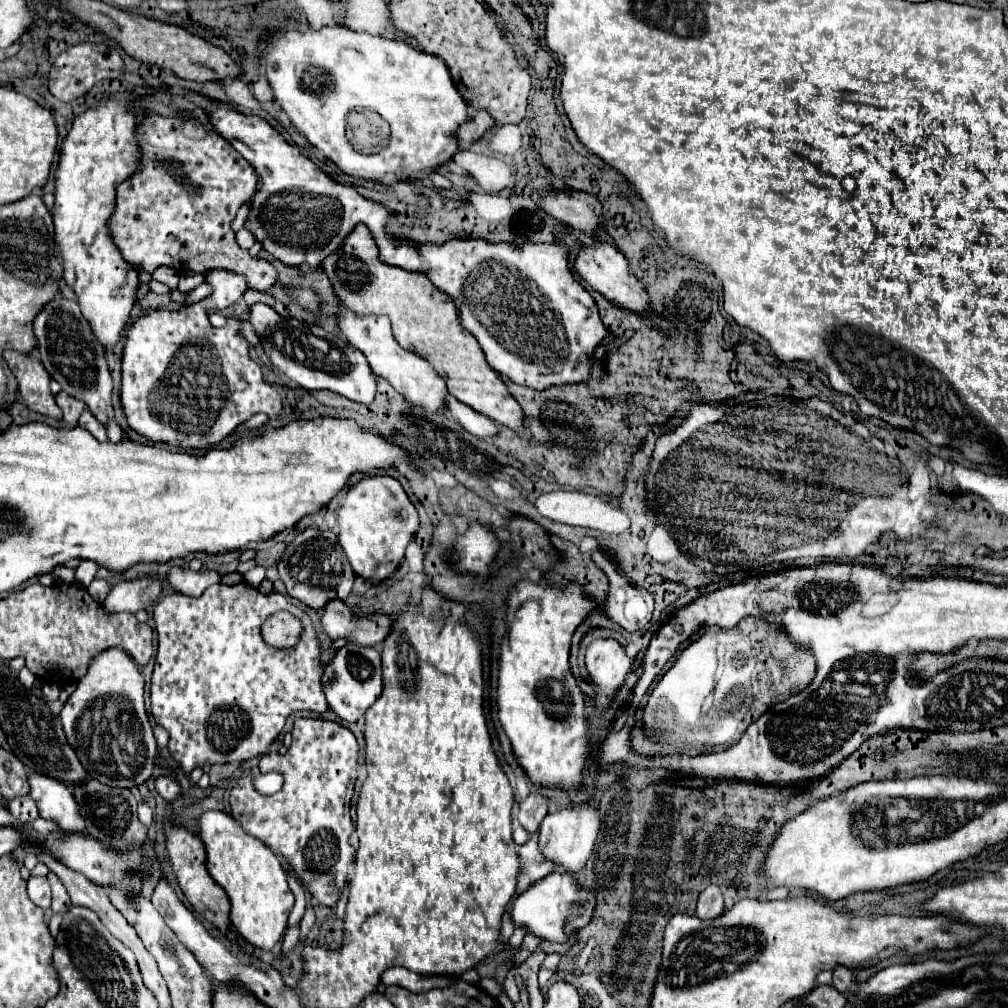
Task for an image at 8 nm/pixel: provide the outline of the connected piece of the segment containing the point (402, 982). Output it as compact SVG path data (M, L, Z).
M390 968L384 976L382 976L382 984L384 986L390 986L390 984L398 984L398 986L404 986L404 988L410 988L414 992L420 992L420 990L430 990L434 986L448 986L448 984L454 984L456 980L454 978L422 978L406 968Z

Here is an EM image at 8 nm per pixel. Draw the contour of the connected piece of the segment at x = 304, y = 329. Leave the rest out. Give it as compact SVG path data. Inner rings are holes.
M254 304L250 308L250 322L262 338L262 346L270 356L276 370L284 372L290 380L296 380L306 390L332 390L348 400L370 404L376 396L376 378L370 372L366 356L352 348L344 340L336 340L334 334L320 326L304 324L296 318L282 318L266 304Z

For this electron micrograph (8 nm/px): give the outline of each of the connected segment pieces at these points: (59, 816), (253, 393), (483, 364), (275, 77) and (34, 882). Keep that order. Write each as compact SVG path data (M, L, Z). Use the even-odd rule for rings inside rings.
M32 774L28 780L30 780L30 796L38 804L38 812L42 818L54 820L58 824L60 834L68 832L86 834L84 820L66 784L40 774Z
M204 302L188 304L172 312L148 310L132 322L124 338L120 400L128 426L134 432L152 442L166 442L180 448L216 444L256 412L266 412L270 418L282 414L282 400L276 388L262 378L260 366L248 354L248 342L240 336L240 320L230 316L226 326L214 328L208 322Z
M358 224L340 252L324 260L324 272L328 274L340 302L354 310L358 316L386 314L392 320L392 332L396 342L410 352L426 358L434 370L444 376L448 390L454 398L470 406L472 410L508 426L514 432L524 430L524 410L508 392L500 374L496 374L488 362L476 338L460 324L454 300L432 286L424 274L406 272L396 266L382 264L378 260L378 248L364 224Z
M288 26L286 32L272 32L264 58L266 76L274 88L280 108L306 136L306 140L348 176L372 180L384 186L392 186L394 182L418 182L428 172L434 172L442 164L450 162L460 148L456 132L460 124L470 120L470 114L442 58L420 52L400 40L354 32L346 26L326 26L320 32L314 32L312 28L298 32L296 26ZM356 106L376 110L390 124L388 144L370 156L358 152L346 136L346 114Z
M32 876L28 880L28 896L36 906L48 910L50 908L50 884L48 884L48 880Z

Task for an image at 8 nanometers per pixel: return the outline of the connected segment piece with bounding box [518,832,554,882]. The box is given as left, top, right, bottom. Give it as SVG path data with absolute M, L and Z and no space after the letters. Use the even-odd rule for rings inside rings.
M538 832L532 834L528 838L528 842L518 848L518 854L522 860L522 870L532 882L542 880L544 876L548 876L554 870L554 864L550 860L544 860L544 856L538 848Z

